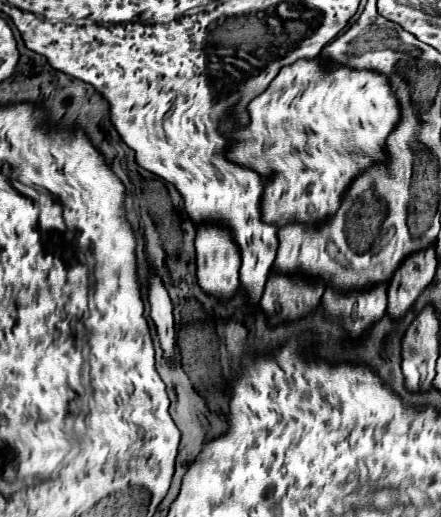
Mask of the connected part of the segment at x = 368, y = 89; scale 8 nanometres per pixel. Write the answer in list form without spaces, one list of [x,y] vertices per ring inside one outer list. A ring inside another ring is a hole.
[[[318,58],[298,60],[290,66],[284,66],[268,90],[248,104],[248,112],[248,128],[238,128],[234,122],[224,124],[222,128],[226,134],[232,134],[234,140],[238,140],[228,148],[228,158],[264,176],[274,174],[264,188],[262,218],[280,228],[292,220],[316,224],[334,214],[348,182],[374,160],[384,158],[384,140],[400,120],[398,100],[382,74],[366,70],[356,72],[348,68],[326,72],[318,66]]]

